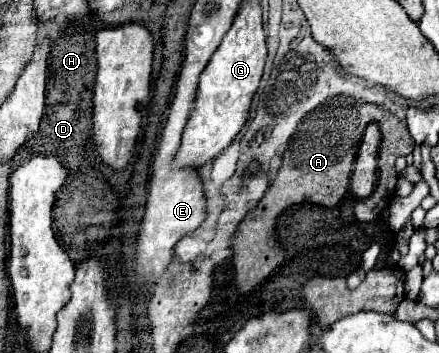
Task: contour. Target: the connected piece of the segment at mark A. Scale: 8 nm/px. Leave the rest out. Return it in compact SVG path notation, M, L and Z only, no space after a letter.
M333 97L321 107L307 113L305 121L297 125L285 153L283 165L275 175L271 187L259 205L247 213L241 221L237 235L233 237L233 265L237 267L237 289L243 293L261 285L285 259L285 251L277 243L275 225L279 215L295 203L315 203L323 207L335 207L349 187L349 175L353 169L355 153L361 143L361 131L369 123L377 125L401 125L399 119L387 109L353 97Z

